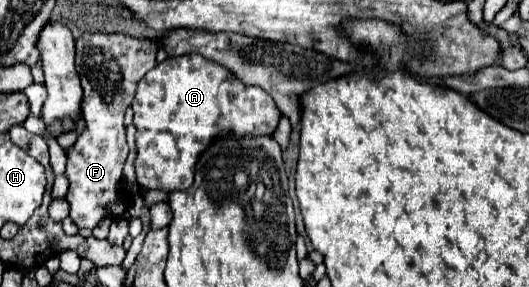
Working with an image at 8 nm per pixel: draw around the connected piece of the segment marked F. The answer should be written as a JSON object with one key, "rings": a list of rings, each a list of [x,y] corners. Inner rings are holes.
{"rings":[[[84,32],[76,38],[76,68],[82,80],[82,118],[86,122],[84,130],[78,134],[76,142],[66,150],[66,176],[70,180],[68,190],[68,204],[70,204],[70,218],[78,228],[94,228],[104,216],[120,218],[128,210],[128,202],[122,198],[122,166],[128,158],[128,144],[126,144],[126,128],[124,128],[124,112],[134,98],[136,84],[156,66],[156,52],[158,44],[150,40],[138,40],[124,34],[100,34],[100,32]]]}

